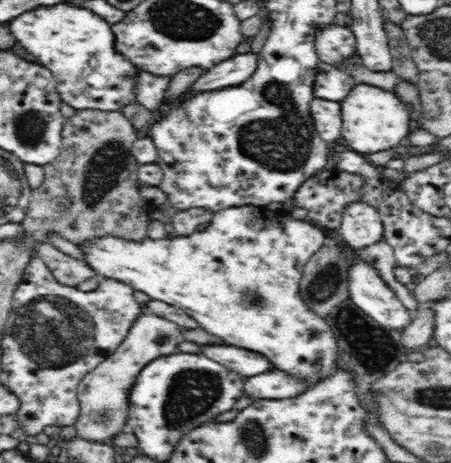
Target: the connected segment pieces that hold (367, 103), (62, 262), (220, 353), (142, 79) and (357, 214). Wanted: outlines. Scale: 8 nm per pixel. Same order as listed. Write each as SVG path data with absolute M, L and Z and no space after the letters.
M356 84L348 97L341 103L342 128L341 137L346 141L345 148L363 154L374 154L388 149L395 149L410 134L410 112L408 106L401 102L390 90L384 90L369 84Z
M48 242L38 244L36 251L40 259L52 271L55 279L64 286L76 287L80 282L94 276L94 272L90 270L86 262L64 254Z
M205 344L201 345L201 353L222 366L237 372L243 378L264 374L263 372L272 370L272 363L261 354L248 352L240 347L230 345Z
M138 69L136 88L134 88L136 103L147 110L156 111L163 102L170 79L171 76L156 76Z
M363 200L346 204L339 229L346 246L352 251L362 250L383 240L380 213Z

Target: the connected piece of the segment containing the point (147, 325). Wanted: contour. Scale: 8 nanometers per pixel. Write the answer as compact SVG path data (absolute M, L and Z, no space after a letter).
M146 311L140 314L130 326L121 345L92 372L81 378L77 388L80 412L78 420L73 424L77 436L99 443L101 440L112 439L112 436L125 430L128 394L136 383L140 370L155 358L178 353L178 345L184 341L180 326L176 326L174 322L168 322L161 316Z

